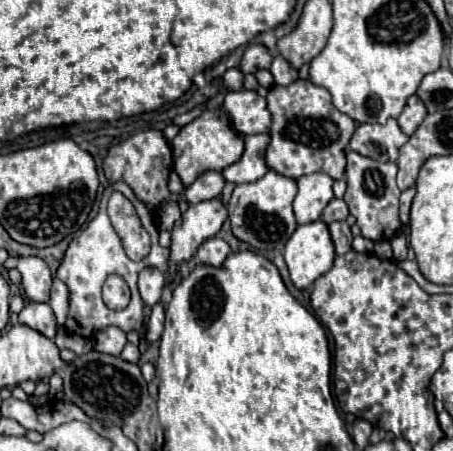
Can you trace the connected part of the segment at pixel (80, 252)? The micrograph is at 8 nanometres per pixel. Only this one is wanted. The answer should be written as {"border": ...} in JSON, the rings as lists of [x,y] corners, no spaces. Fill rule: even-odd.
{"border":[[[115,182],[115,184],[109,184],[103,192],[103,198],[101,198],[101,204],[99,204],[99,214],[89,222],[89,226],[81,232],[79,238],[75,238],[67,250],[65,250],[65,256],[63,256],[63,262],[57,270],[57,278],[61,278],[67,288],[69,288],[69,316],[67,316],[67,324],[65,328],[73,334],[79,334],[83,338],[89,338],[93,336],[95,332],[107,328],[107,326],[119,326],[121,330],[129,332],[129,330],[139,330],[143,326],[143,320],[145,320],[145,306],[141,302],[141,296],[137,292],[137,276],[141,270],[145,270],[147,266],[153,266],[157,270],[161,270],[163,274],[167,274],[169,270],[169,256],[171,256],[171,250],[169,248],[163,248],[159,246],[159,230],[155,226],[155,218],[153,218],[153,212],[147,208],[145,202],[141,202],[135,192],[125,184],[125,182]],[[115,192],[123,192],[135,206],[137,210],[137,216],[141,220],[141,226],[151,234],[151,254],[141,260],[141,262],[133,262],[127,254],[125,254],[125,248],[123,248],[123,242],[119,238],[119,234],[115,232],[109,216],[107,216],[107,198]],[[109,274],[119,274],[121,278],[127,280],[129,288],[131,288],[131,302],[125,310],[109,310],[103,300],[101,300],[101,286],[105,282],[105,278]]]}

